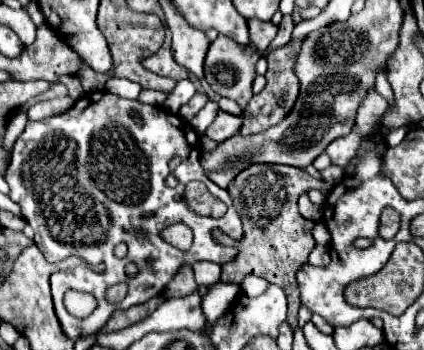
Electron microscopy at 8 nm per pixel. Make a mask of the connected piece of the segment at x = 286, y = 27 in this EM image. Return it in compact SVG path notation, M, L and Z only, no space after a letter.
M284 16L282 22L280 22L280 26L278 26L278 34L276 34L276 38L272 40L272 44L268 46L268 50L264 52L264 56L268 56L272 50L276 50L276 48L284 46L286 42L290 42L290 38L292 38L292 30L294 30L294 22L292 22L292 18L290 18L290 16Z

